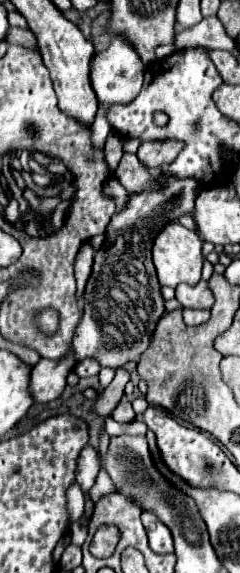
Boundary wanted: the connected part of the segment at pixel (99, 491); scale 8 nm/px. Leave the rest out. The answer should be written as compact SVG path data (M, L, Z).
M100 472L100 474L98 474L98 480L96 480L96 484L94 484L94 488L90 490L92 502L96 504L98 498L102 498L104 494L110 494L110 492L114 492L114 484L110 482L110 476L106 476L106 472Z

